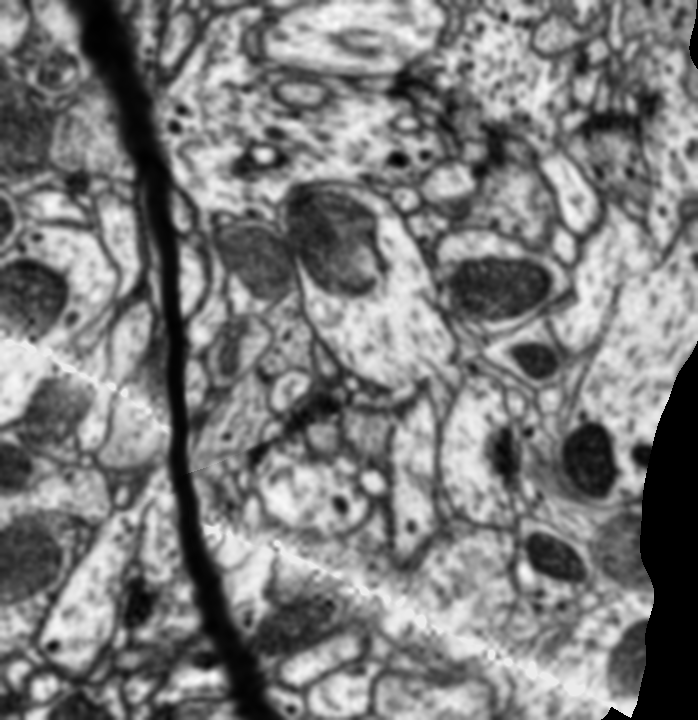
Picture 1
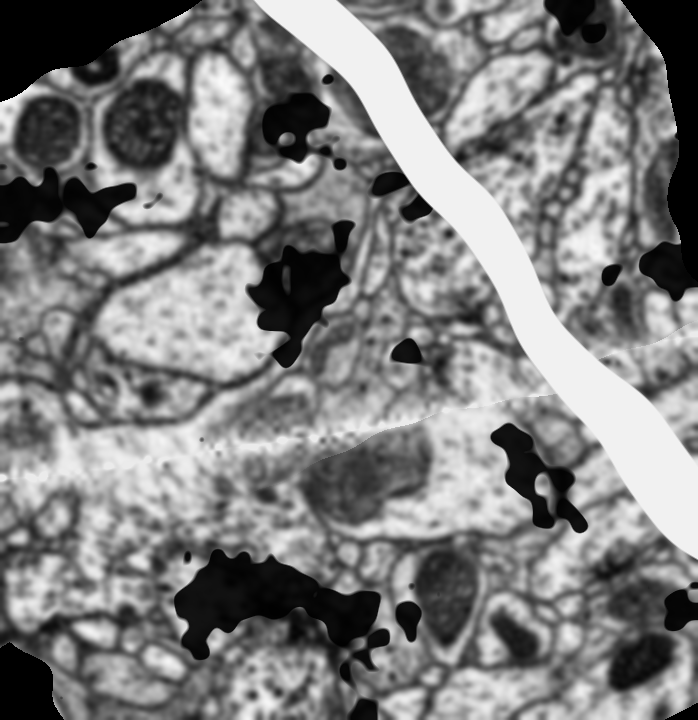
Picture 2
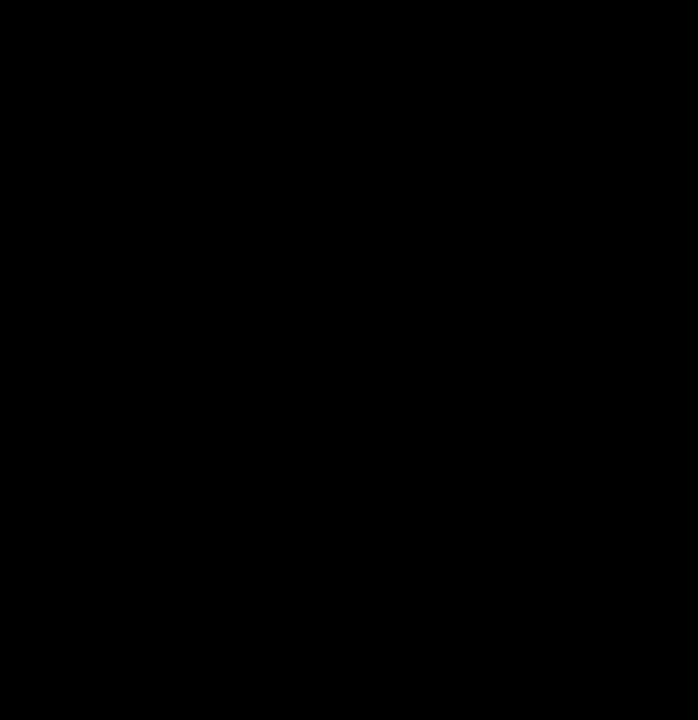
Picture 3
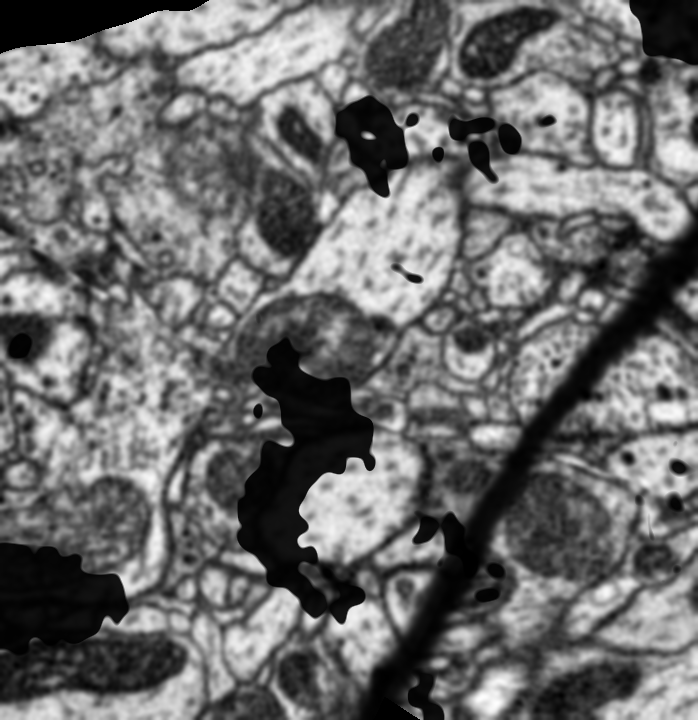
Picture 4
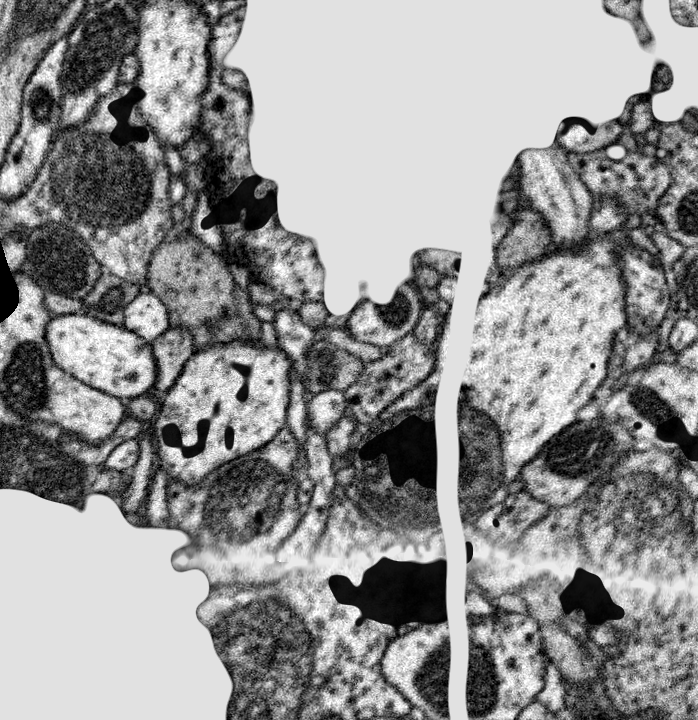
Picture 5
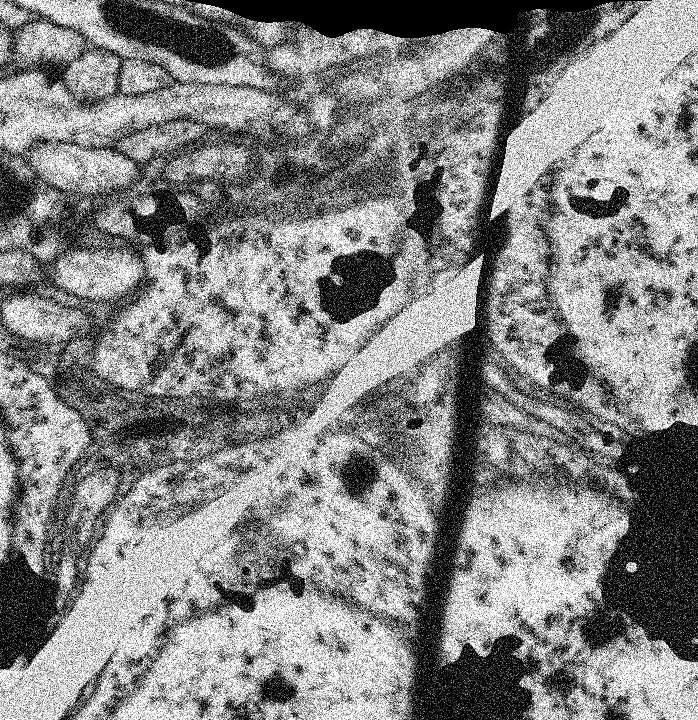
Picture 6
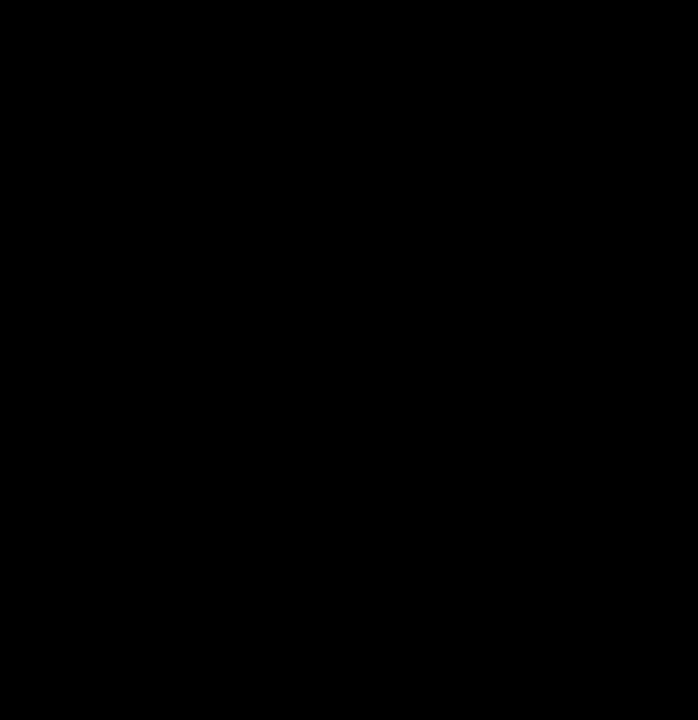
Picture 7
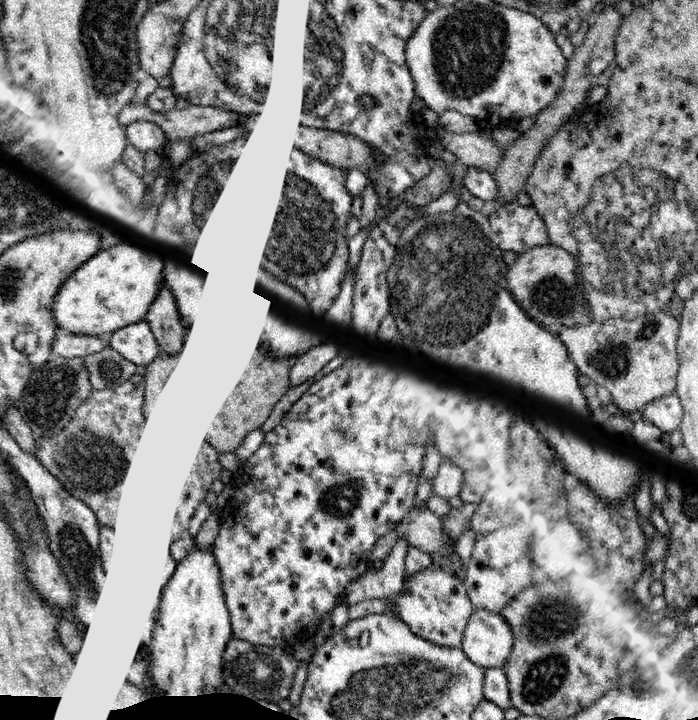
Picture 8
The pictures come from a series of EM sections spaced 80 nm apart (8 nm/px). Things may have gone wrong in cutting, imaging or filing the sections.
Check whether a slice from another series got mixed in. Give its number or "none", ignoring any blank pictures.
6

